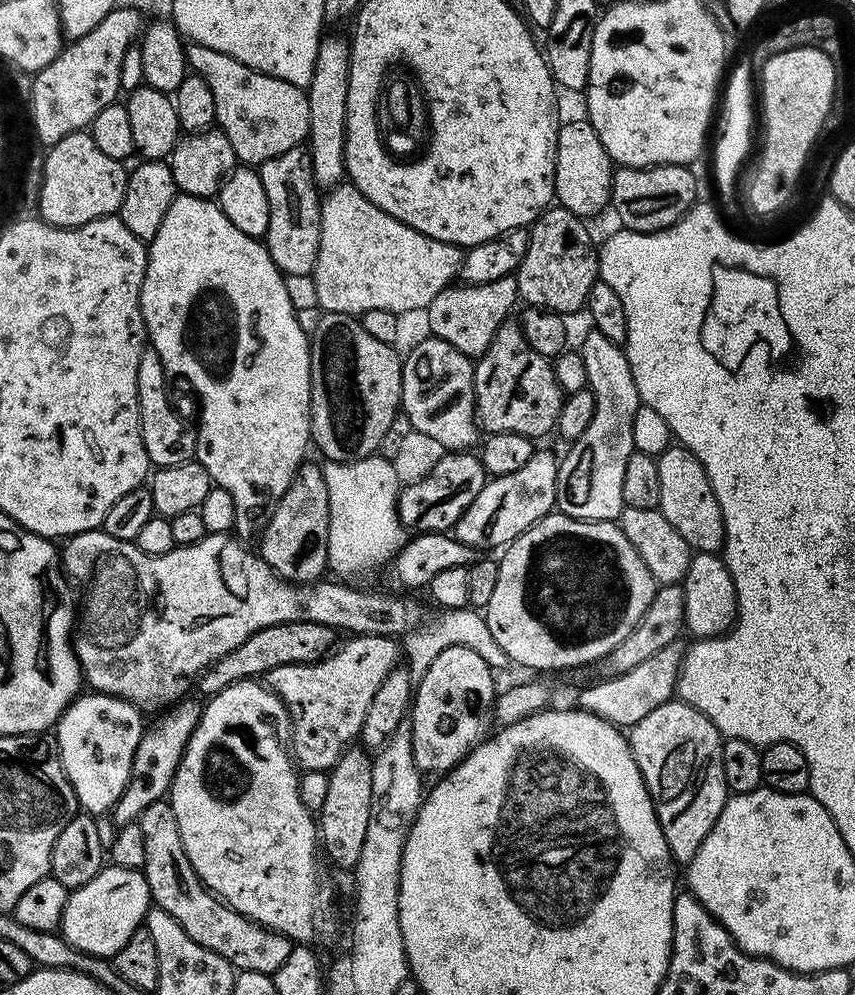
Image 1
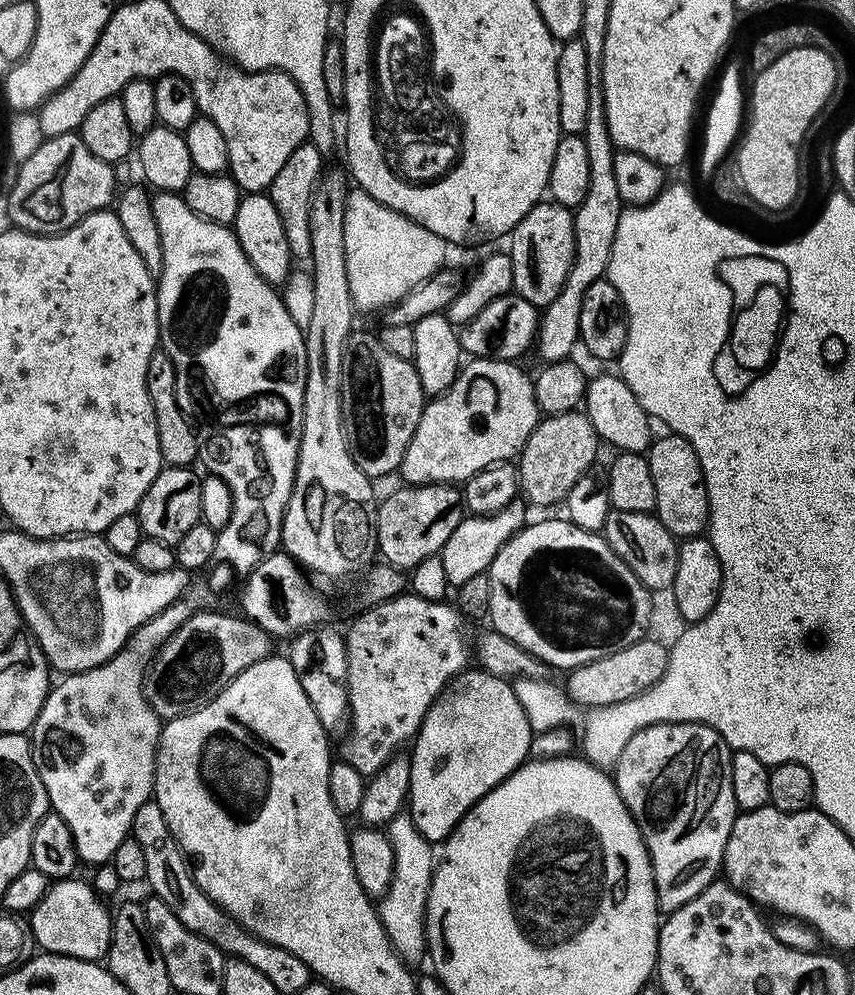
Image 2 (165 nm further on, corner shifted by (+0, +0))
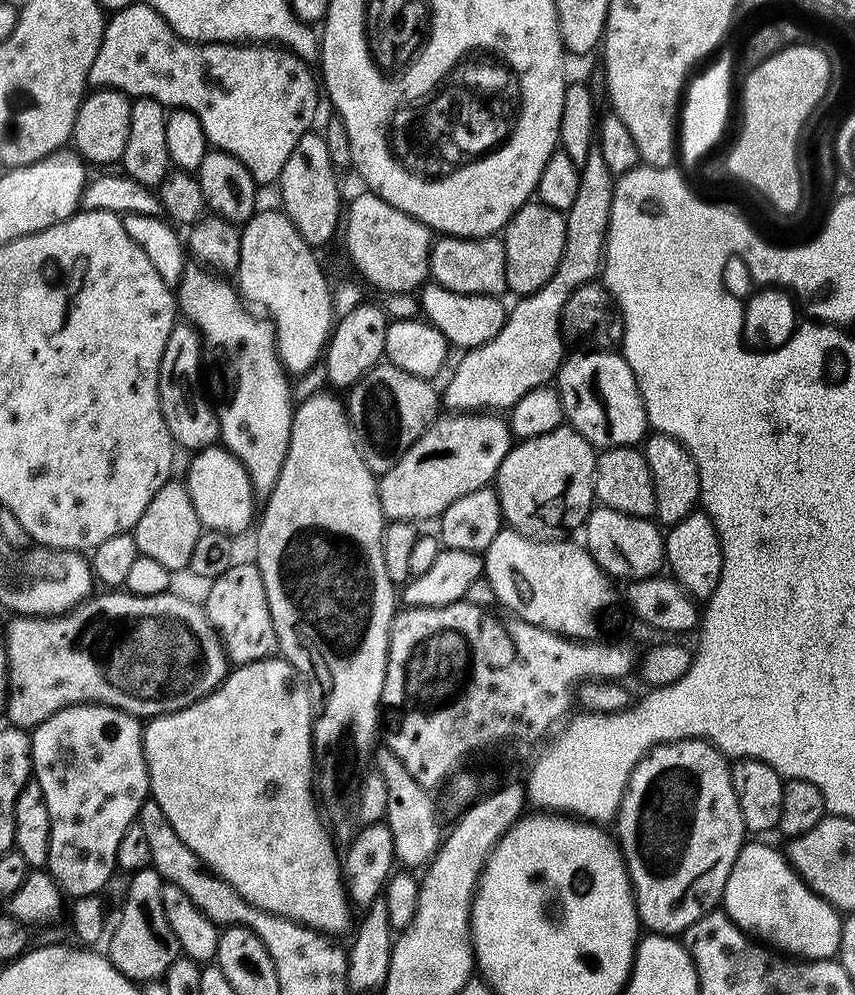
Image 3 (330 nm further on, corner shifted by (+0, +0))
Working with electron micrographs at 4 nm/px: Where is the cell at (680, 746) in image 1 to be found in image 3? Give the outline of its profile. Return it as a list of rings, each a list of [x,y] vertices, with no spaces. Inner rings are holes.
[[[671,740],[669,744],[657,744],[656,747],[644,753],[644,757],[634,766],[628,784],[624,787],[624,797],[620,808],[616,811],[614,827],[616,827],[615,839],[618,841],[620,851],[624,853],[624,863],[628,865],[628,876],[632,880],[632,893],[636,895],[636,912],[640,916],[641,925],[649,933],[661,936],[675,937],[677,934],[683,934],[690,925],[698,922],[698,918],[713,911],[723,901],[726,878],[730,878],[730,870],[746,843],[742,810],[738,810],[738,798],[734,798],[732,766],[729,757],[718,751],[707,740]]]

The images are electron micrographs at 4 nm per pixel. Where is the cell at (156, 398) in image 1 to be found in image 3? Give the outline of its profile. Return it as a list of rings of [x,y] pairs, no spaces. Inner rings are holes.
[[[178,322],[170,330],[170,338],[166,338],[166,350],[162,350],[162,362],[158,374],[158,394],[160,395],[160,409],[162,418],[166,418],[166,426],[172,435],[173,445],[181,449],[189,448],[189,453],[195,454],[201,448],[211,448],[220,438],[220,417],[217,409],[204,397],[200,389],[200,355],[206,352],[200,333],[187,322]]]

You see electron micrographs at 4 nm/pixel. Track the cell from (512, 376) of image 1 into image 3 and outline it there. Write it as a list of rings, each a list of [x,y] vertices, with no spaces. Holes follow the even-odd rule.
[[[477,410],[437,416],[399,462],[379,477],[380,505],[385,517],[405,522],[440,517],[446,506],[462,498],[462,494],[487,488],[495,481],[498,466],[502,466],[502,458],[506,458],[513,443],[503,415]]]

